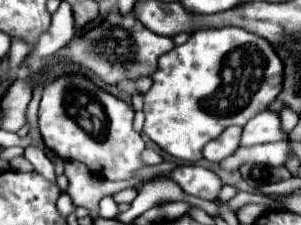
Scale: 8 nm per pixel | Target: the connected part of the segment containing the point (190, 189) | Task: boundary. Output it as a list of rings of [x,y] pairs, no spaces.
[[[199,165],[175,167],[169,173],[169,179],[175,181],[187,195],[207,199],[207,201],[215,201],[223,187],[221,179],[213,171]]]

